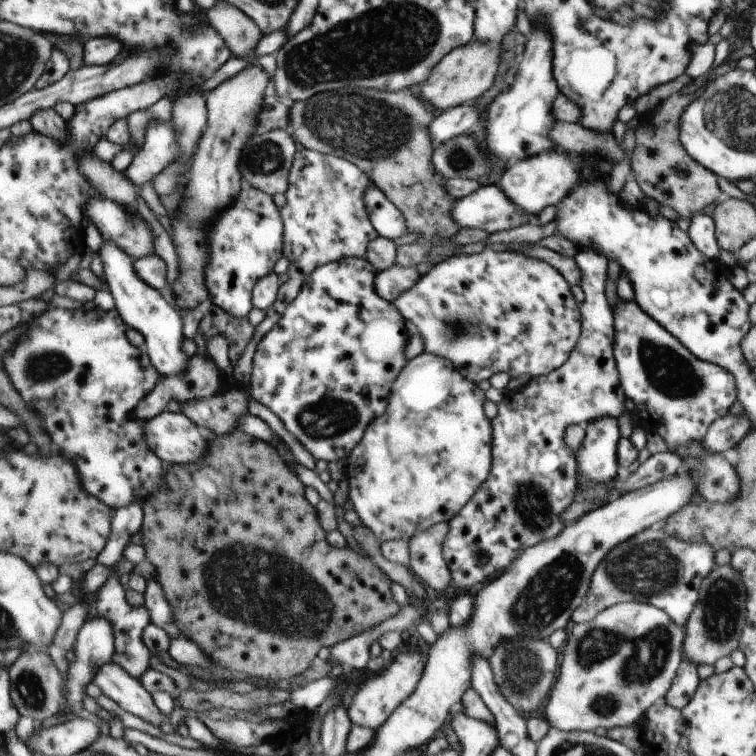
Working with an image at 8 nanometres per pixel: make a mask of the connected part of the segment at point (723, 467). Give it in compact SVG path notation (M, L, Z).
M691 441L677 449L685 464L676 475L688 473L693 476L697 490L707 502L724 505L732 503L741 494L741 480L735 468L723 457L722 453L706 453L700 441Z

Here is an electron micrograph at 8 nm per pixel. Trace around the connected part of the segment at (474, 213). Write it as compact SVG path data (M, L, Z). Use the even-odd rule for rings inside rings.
M497 185L479 186L469 196L460 198L449 215L461 228L474 228L498 234L532 220L502 193Z

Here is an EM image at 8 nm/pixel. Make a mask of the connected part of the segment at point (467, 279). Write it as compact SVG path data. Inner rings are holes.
M487 248L480 254L453 255L440 263L436 263L426 275L420 276L417 283L406 290L393 304L397 307L399 314L416 325L418 333L424 341L424 351L448 359L460 374L472 383L489 380L491 376L500 372L509 374L513 380L522 374L528 375L530 378L545 377L546 374L550 374L569 361L570 354L577 347L578 338L581 337L580 306L573 298L570 284L549 263L526 257L518 251L494 252L494 250Z

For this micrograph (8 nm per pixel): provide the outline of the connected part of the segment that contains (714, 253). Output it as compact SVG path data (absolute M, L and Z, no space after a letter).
M697 213L688 223L683 224L694 247L708 259L719 260L721 249L715 236L715 221L706 214Z

